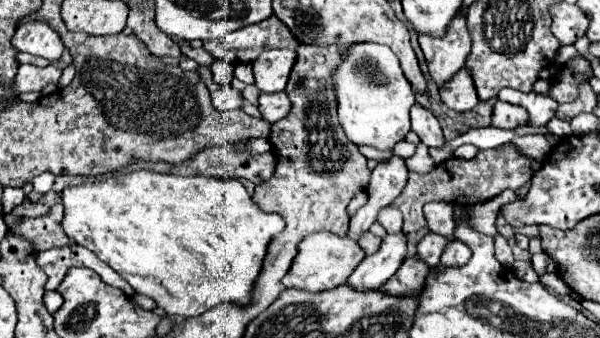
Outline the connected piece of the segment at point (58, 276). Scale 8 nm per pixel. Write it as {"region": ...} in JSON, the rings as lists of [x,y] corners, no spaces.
{"region":[[[78,244],[62,246],[58,250],[40,252],[38,254],[38,264],[48,274],[46,290],[56,290],[60,286],[60,282],[64,280],[64,276],[68,274],[68,270],[78,266],[78,268],[94,270],[102,278],[102,282],[124,290],[126,296],[134,294],[134,290],[110,266],[106,266],[102,260],[98,260],[94,252],[90,252],[90,250],[86,250],[84,246],[78,246]]]}

